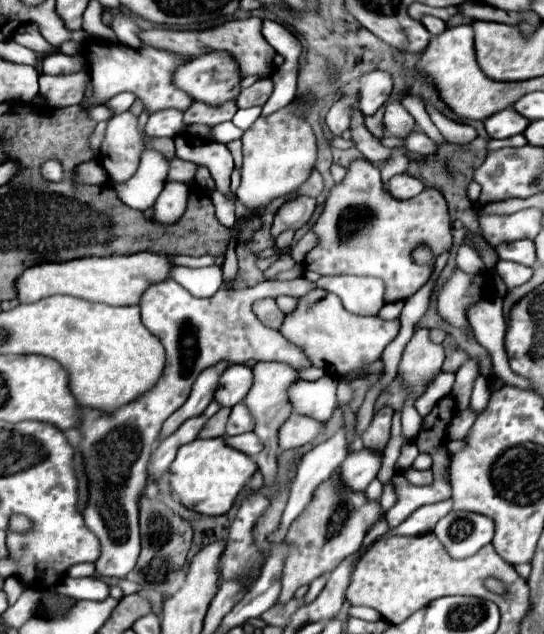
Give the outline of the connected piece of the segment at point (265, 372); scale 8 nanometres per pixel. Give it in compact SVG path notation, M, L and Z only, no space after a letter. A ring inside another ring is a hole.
M258 362L254 364L254 386L250 388L246 396L246 406L250 406L250 412L256 418L254 432L264 442L264 452L254 456L256 464L260 466L260 472L264 476L264 486L272 486L278 474L276 466L276 450L278 450L278 430L286 422L286 418L292 414L292 404L288 400L288 388L298 380L296 370L290 364L284 362Z

